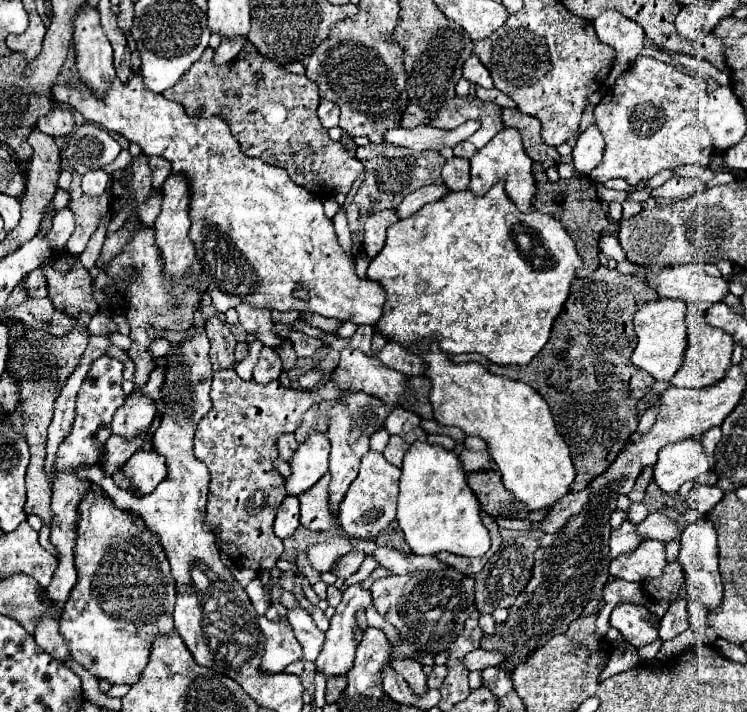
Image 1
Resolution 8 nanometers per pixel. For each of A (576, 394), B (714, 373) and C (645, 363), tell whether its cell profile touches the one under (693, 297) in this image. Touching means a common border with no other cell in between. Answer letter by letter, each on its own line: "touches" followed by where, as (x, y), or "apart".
A: touches (644, 274)
B: touches (696, 306)
C: touches (674, 298)

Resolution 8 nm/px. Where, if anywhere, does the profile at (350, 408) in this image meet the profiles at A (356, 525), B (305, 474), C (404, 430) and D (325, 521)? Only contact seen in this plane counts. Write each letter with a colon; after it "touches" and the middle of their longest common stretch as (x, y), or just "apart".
A: touches (351, 482)
B: touches (329, 452)
C: touches (386, 417)
D: touches (328, 496)

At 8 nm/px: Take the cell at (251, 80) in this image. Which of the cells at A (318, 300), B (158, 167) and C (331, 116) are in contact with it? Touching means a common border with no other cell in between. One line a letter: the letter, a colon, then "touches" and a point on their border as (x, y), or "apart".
A: touches (239, 144)
B: apart
C: touches (319, 116)

